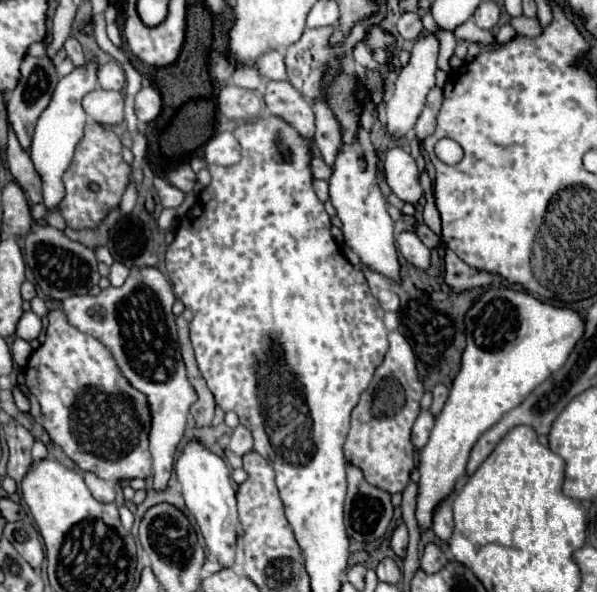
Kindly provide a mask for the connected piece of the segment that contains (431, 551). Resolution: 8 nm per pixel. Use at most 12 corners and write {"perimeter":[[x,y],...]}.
{"perimeter":[[433,543],[425,547],[421,569],[437,573],[449,563],[447,555]]}

